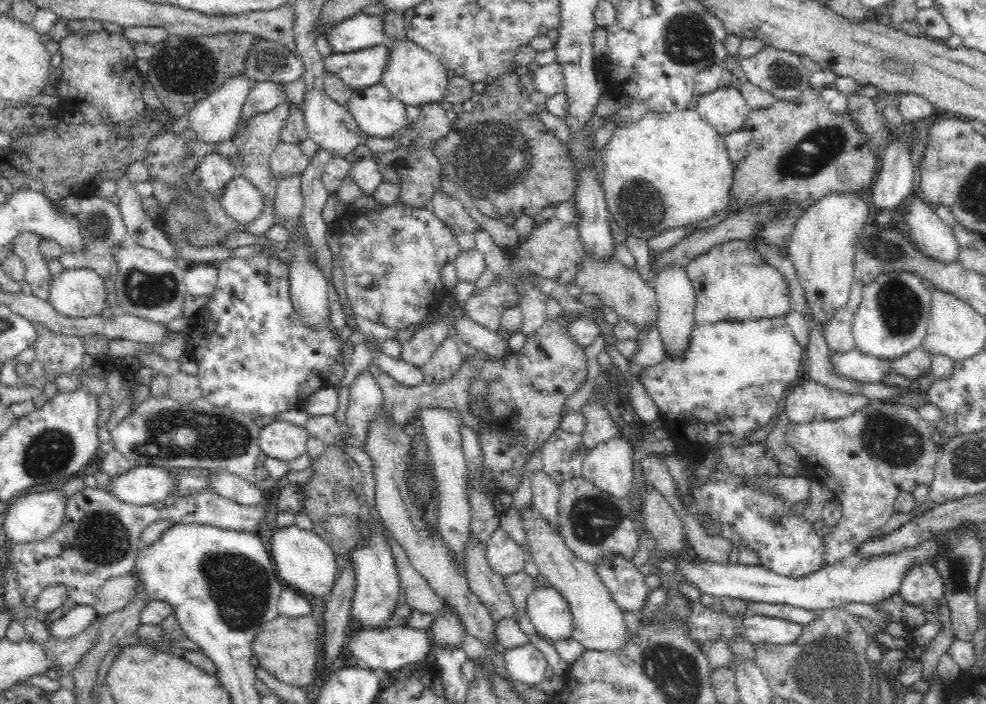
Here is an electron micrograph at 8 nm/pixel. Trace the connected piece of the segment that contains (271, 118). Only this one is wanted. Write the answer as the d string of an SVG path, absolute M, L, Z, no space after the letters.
M291 101L282 102L280 106L276 106L273 110L254 116L247 123L247 126L244 126L244 134L242 134L238 144L238 157L234 156L234 160L238 158L242 161L242 166L245 167L242 174L243 178L250 180L255 188L260 190L262 197L264 197L264 204L267 200L271 202L277 192L278 179L270 171L269 158L276 145L281 142L279 134L288 119L290 106Z

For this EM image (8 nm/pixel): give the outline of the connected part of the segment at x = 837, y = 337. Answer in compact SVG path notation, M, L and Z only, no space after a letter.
M846 306L836 309L834 314L830 316L828 324L823 326L823 335L829 350L837 353L848 352L857 348L852 336L852 314L843 312L845 308Z

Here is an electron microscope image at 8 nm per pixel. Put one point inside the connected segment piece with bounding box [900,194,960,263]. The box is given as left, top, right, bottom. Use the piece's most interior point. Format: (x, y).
(936, 240)

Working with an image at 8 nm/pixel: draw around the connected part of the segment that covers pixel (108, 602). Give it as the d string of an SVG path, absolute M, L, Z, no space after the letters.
M132 574L116 576L104 582L103 587L99 588L95 610L99 615L107 615L114 611L119 611L128 603L134 600L138 594L138 585Z

